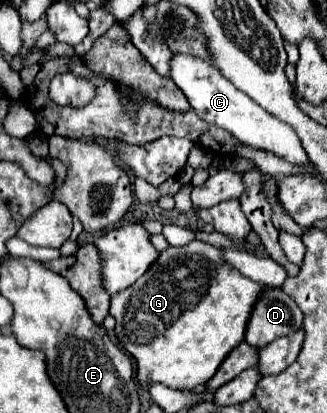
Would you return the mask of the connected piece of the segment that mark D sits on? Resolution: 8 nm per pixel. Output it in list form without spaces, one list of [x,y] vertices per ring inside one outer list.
[[[281,288],[267,290],[253,308],[245,342],[263,348],[281,336],[289,336],[303,326],[301,308]]]

